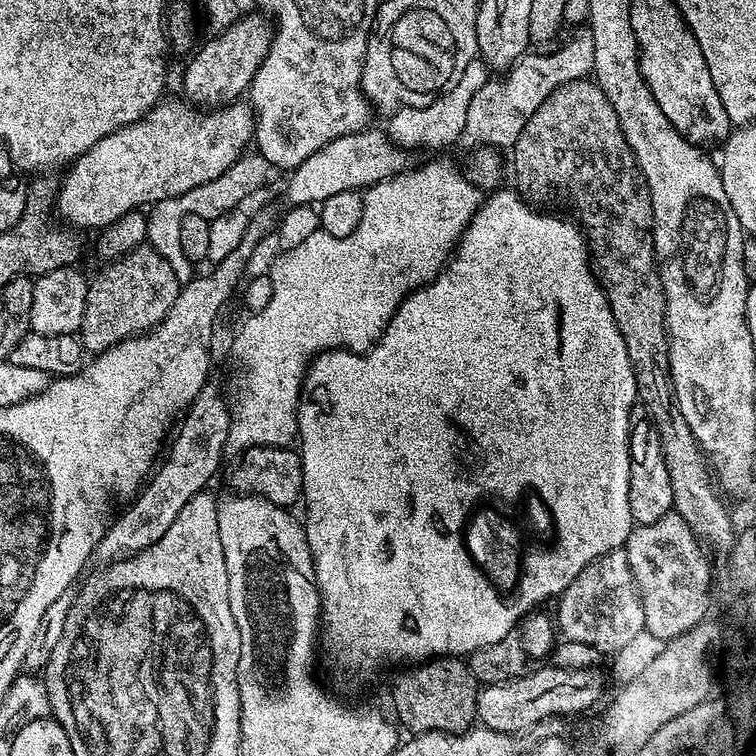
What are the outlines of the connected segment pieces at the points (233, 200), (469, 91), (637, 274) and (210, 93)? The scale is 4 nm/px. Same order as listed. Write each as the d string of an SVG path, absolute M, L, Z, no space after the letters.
M248 152L231 164L218 178L210 182L196 186L180 196L170 199L162 199L149 207L147 213L147 243L155 249L162 258L170 264L174 274L182 282L193 277L193 261L189 260L182 253L182 246L176 234L181 225L182 218L186 214L196 214L198 217L206 218L209 222L220 217L226 212L233 211L248 194L260 189L273 175L272 164L257 152Z
M473 58L453 77L435 96L434 101L425 107L404 107L391 113L386 131L392 141L405 150L412 148L438 148L446 146L459 137L462 138L466 130L466 113L468 105L476 90L482 87L490 78L489 69L483 60Z
M591 79L570 80L558 86L526 117L510 153L512 172L516 175L515 191L532 202L546 199L552 188L561 192L572 207L575 223L583 231L592 272L610 302L629 355L639 403L644 403L647 419L660 444L666 474L670 476L672 508L690 526L701 545L731 544L733 513L724 509L712 490L709 469L690 426L674 414L672 381L668 379L664 295L650 243L652 207L648 186L622 134L622 126L618 126L614 106L610 106L606 94Z
M245 11L224 32L213 35L204 45L191 53L188 65L184 68L184 92L191 103L204 108L223 107L226 103L236 102L240 96L249 91L254 74L262 66L262 58L266 58L266 50L270 48L273 23L263 11Z

